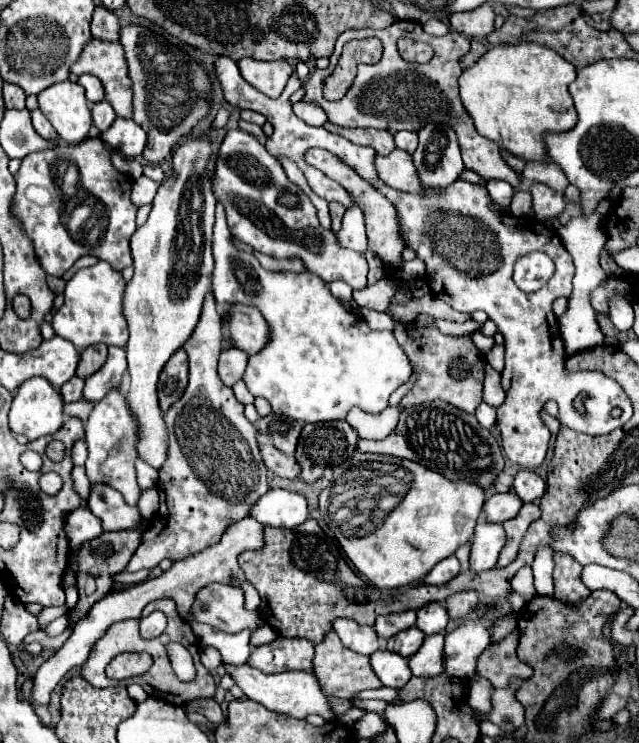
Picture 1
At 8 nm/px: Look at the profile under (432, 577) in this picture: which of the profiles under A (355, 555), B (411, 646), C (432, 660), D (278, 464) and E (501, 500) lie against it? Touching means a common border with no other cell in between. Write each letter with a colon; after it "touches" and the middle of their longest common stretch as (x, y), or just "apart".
A: touches (436, 564)
B: apart
C: apart
D: apart
E: apart

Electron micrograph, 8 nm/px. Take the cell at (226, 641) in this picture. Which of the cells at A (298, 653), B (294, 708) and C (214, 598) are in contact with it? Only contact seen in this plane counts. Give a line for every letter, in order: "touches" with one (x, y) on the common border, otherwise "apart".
A: touches (248, 655)
B: touches (235, 666)
C: touches (218, 629)

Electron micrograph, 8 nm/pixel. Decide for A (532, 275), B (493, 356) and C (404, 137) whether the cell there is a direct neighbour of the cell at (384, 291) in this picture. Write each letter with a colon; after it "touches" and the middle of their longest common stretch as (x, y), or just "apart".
A: apart
B: apart
C: apart

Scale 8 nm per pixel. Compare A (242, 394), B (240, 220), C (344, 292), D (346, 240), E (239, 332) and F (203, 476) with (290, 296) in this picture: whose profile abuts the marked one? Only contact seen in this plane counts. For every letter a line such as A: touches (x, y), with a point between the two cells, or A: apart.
A: touches (248, 389)
B: touches (226, 217)
C: touches (332, 293)
D: apart
E: touches (264, 320)
F: touches (215, 299)

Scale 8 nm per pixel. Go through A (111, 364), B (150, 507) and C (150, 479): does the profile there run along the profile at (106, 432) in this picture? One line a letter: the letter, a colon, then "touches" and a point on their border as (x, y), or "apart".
A: touches (106, 394)
B: touches (139, 497)
C: touches (136, 475)

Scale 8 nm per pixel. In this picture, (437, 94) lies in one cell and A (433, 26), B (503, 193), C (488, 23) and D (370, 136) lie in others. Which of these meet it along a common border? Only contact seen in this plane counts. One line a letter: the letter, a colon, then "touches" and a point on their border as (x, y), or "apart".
A: touches (434, 35)
B: touches (502, 180)
C: touches (461, 33)
D: touches (361, 127)

